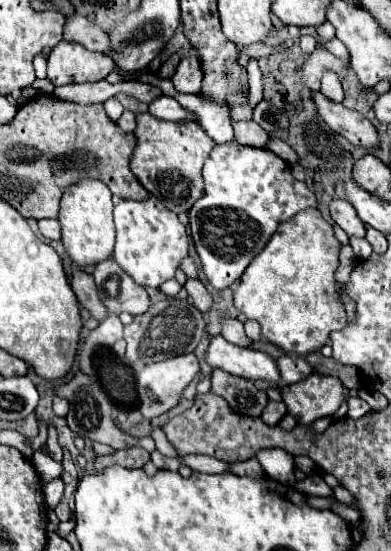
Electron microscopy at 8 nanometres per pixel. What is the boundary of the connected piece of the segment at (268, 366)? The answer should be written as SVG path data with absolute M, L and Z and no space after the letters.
M216 336L208 344L206 360L212 368L226 370L234 376L248 380L266 380L272 384L280 382L280 372L274 358L260 350L246 350Z

